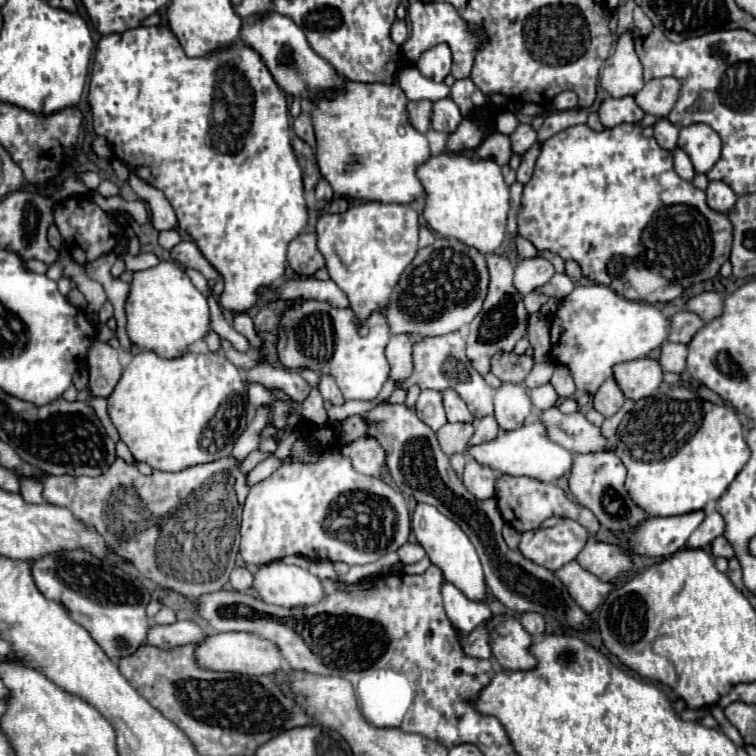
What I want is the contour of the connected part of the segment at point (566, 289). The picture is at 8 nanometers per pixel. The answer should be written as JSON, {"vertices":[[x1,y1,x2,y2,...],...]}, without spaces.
{"vertices":[[555,274,555,276,551,278,551,282,547,282,545,286,541,286,541,288,537,288,537,290,543,292,543,294,547,294,547,296,551,296,551,298,561,300,561,298,565,298,573,288,575,288,575,284,573,284,573,280,571,280,567,274]]}

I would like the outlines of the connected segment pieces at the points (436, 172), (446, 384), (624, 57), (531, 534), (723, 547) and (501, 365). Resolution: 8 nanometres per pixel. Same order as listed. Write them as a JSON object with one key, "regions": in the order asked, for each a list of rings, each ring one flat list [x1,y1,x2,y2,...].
{"regions":[[[443,150,417,168,417,178,425,190,423,216,437,234,457,238,483,254,493,254,501,248,507,236,509,186,505,184,501,166,495,160,449,154]],[[451,332,445,336,437,336,437,338,421,338,421,342,417,342,413,348,413,358,415,358,413,360,415,370,413,370,411,378,407,378,399,384,401,388,409,388,413,384,417,384,421,388,423,386,435,388,435,390,453,388,461,396,461,400,467,404,467,408,471,410,471,414,475,418,493,414,493,388,483,380,483,376,467,360,465,338,461,336,461,332]],[[629,32,619,38,615,52,605,60,599,72,599,84,613,98,635,96,643,88,643,66,633,50]],[[549,518,537,530,523,532,519,552,535,564,555,572,577,558,587,544,587,528,571,518]],[[719,536,719,538,715,538,715,542,711,542,711,552,713,552,713,556,733,558,733,548,731,548,731,544,727,542,725,536]],[[511,352,511,354,495,354,495,358,491,358,491,372,503,382,521,384,525,376,531,372,531,368,533,368,533,358,525,354,519,356]]]}

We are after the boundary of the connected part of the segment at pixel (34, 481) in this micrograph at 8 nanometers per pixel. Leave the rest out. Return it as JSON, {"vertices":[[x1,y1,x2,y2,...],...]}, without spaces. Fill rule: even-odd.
{"vertices":[[19,476,19,484,21,484,21,494,23,494,25,502,39,504,43,500,43,496,41,496,41,492,43,492,43,480,41,478]]}

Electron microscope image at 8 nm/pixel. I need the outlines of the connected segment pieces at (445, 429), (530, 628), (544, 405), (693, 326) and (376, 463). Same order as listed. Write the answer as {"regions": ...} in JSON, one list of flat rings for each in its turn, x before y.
{"regions":[[[447,422,437,430,437,438,445,454,455,454,455,452,465,452,473,432,475,428,471,422,455,422,455,424]],[[525,612,521,614,521,624,533,638,541,638,545,632,545,616,535,614,535,612]],[[545,384,545,386,531,390,531,402,537,410,547,410,547,408,555,406,557,400,559,400,559,396,555,394,555,388,551,384]],[[677,312,669,318,671,322,671,334,669,334,669,340,671,342,683,342,683,344,689,344,689,340,697,334,697,330,705,324,697,314,693,312]],[[365,436,365,438,349,444,349,446,339,446,339,452,349,456,353,460,355,470,359,470,361,474,381,478,381,474,387,470,385,452,379,446,379,442,371,436]]]}

